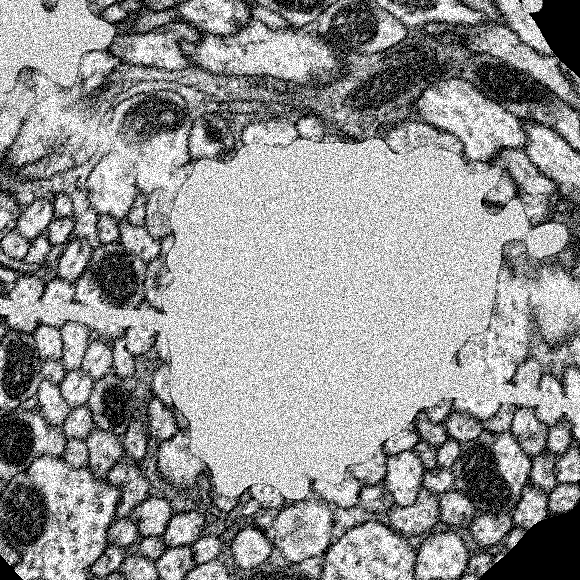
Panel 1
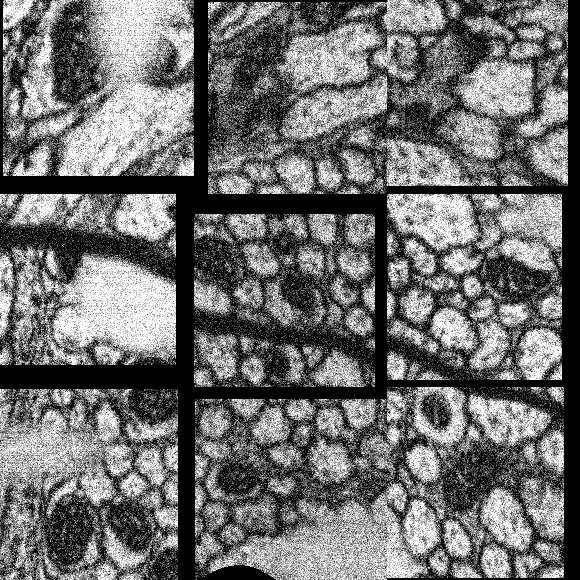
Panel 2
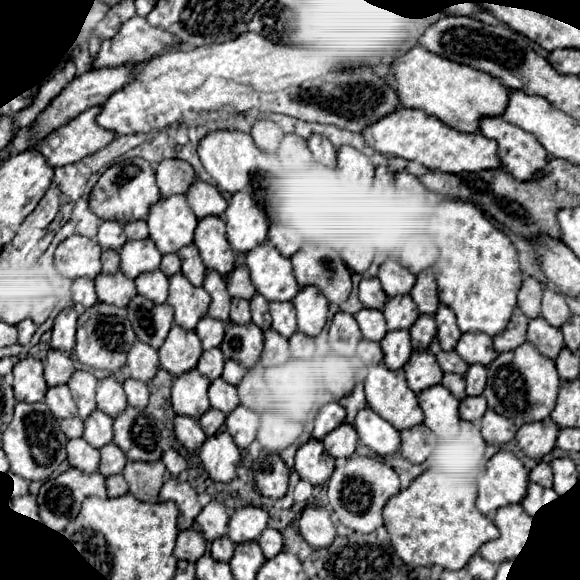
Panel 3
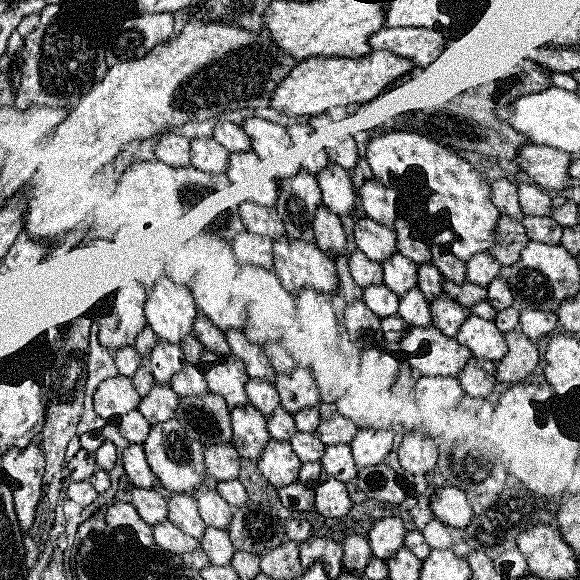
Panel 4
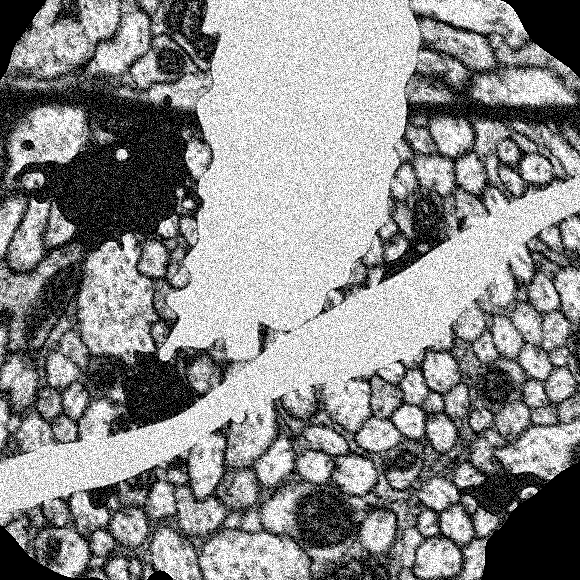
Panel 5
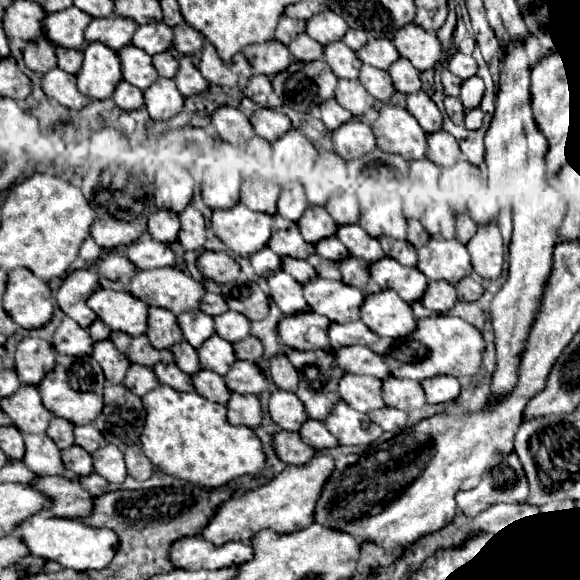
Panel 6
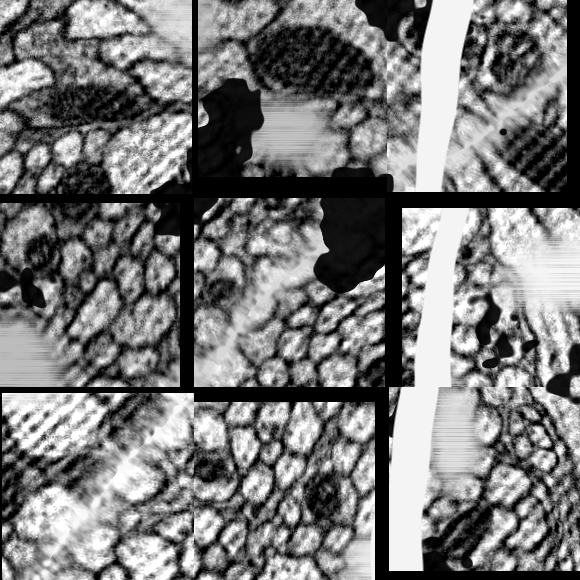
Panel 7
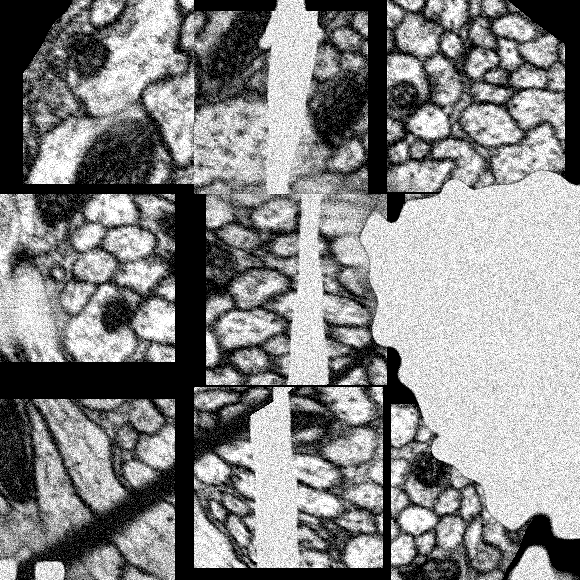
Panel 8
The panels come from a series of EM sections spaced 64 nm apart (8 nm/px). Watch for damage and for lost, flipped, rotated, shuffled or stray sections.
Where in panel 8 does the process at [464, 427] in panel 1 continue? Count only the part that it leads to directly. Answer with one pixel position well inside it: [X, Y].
[349, 156]

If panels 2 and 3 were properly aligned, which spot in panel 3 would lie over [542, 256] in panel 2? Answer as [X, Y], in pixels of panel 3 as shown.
[549, 383]

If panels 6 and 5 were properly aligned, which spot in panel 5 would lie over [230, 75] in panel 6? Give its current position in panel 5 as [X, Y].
[483, 441]

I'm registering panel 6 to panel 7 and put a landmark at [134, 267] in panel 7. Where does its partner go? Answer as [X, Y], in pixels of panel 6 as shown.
[176, 338]

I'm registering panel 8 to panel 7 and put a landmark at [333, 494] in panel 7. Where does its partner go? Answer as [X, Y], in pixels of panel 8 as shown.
[426, 476]

